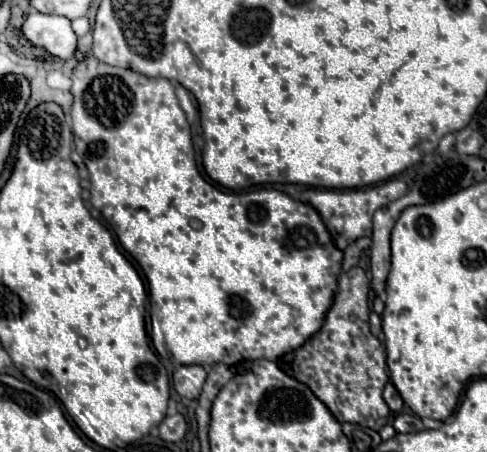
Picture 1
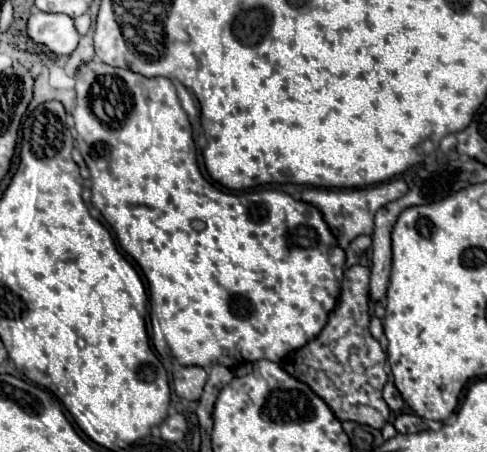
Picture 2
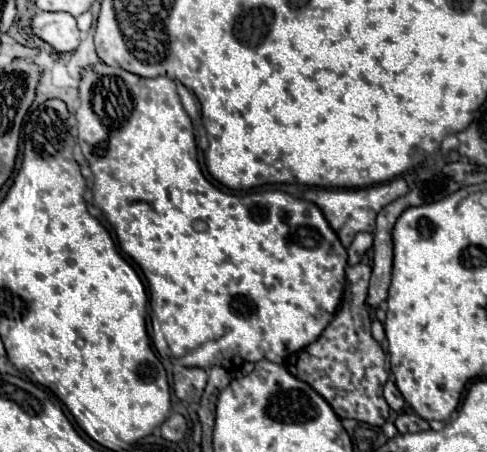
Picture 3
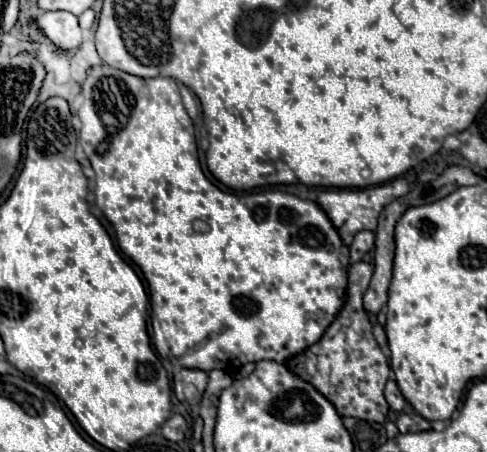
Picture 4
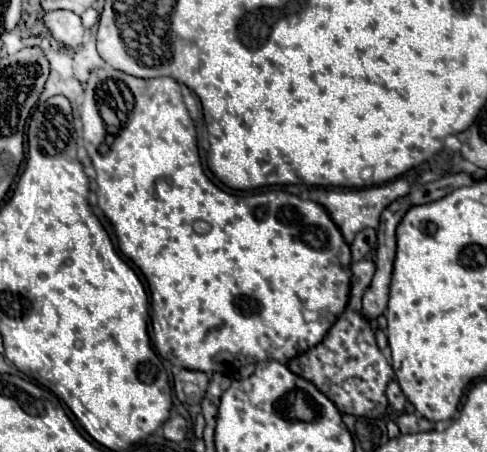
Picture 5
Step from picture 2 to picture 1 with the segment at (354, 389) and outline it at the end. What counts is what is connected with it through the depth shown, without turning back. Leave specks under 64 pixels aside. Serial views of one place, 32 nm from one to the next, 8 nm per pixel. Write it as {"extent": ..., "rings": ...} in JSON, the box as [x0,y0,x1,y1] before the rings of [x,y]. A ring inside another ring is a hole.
{"extent":[278,266,390,430],"rings":[[[354,266],[342,272],[338,278],[338,290],[334,302],[326,312],[322,328],[300,348],[284,354],[278,366],[288,376],[306,384],[344,424],[360,424],[372,430],[380,430],[390,416],[390,410],[382,398],[382,390],[388,382],[386,374],[386,350],[382,342],[370,332],[370,282],[362,268]]]}

